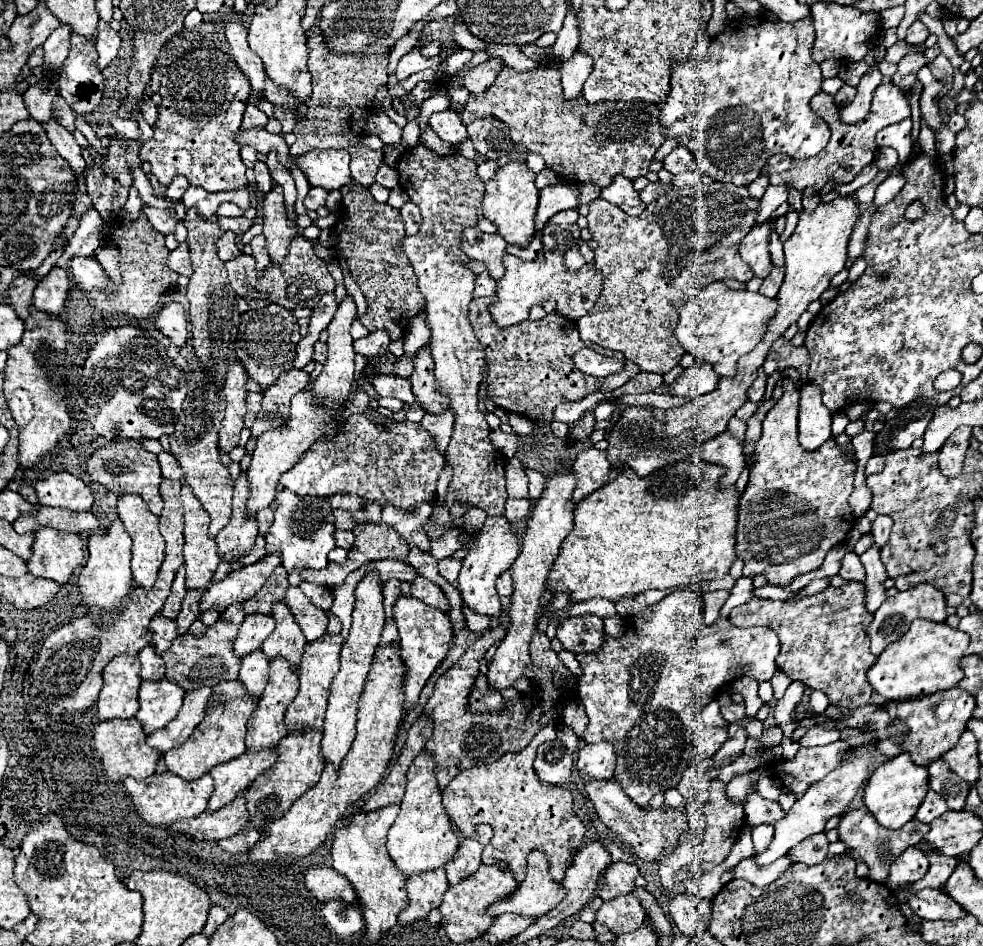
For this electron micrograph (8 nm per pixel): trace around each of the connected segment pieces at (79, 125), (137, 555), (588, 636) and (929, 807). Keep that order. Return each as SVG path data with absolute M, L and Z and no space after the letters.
M81 115L76 118L76 128L86 137L89 145L95 148L95 150L102 156L107 154L107 148L101 146L100 140L95 136L91 126L82 118Z
M127 494L127 496L119 496L119 504L117 504L117 512L119 512L119 520L123 520L125 530L129 532L131 540L133 540L133 560L131 560L131 570L133 570L133 578L135 584L149 590L155 584L157 572L161 568L163 556L165 556L165 540L159 532L159 518L155 514L149 512L145 500L141 496L135 494Z
M593 614L565 618L557 626L557 638L573 654L597 654L605 642L603 632L603 618Z
M929 790L927 792L927 796L925 796L925 800L923 800L923 804L919 806L919 810L917 810L917 820L919 822L925 822L925 824L931 824L935 818L939 818L943 812L947 812L949 808L947 808L947 804L945 804L945 800L935 792L935 790Z

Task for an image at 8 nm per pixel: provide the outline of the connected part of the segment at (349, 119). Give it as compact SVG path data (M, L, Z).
M321 34L309 36L309 72L313 92L307 104L307 116L297 122L293 134L297 142L291 146L291 154L305 154L313 148L345 148L351 154L350 170L353 180L363 186L375 182L379 164L383 162L381 150L369 150L361 142L363 124L371 112L371 100L379 86L387 84L387 58L371 56L369 60L359 60L353 54L335 56L329 54Z

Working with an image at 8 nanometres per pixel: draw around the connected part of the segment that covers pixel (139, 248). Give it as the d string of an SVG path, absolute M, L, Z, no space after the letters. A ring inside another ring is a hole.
M139 216L131 226L119 226L115 232L113 232L113 240L117 242L119 250L121 250L121 264L119 264L119 270L121 270L121 276L123 280L119 282L117 286L117 296L107 296L103 292L88 293L91 298L96 300L104 300L107 302L105 306L109 306L111 310L115 312L121 312L121 314L127 314L135 320L145 320L145 318L151 318L157 308L159 308L159 298L173 290L175 284L177 284L177 274L173 270L167 268L167 256L169 256L169 250L165 246L165 236L159 234L145 216Z

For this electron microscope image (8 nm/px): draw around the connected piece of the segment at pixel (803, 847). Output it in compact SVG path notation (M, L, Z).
M821 832L821 834L809 836L807 840L799 842L787 852L787 855L791 856L795 863L801 862L812 866L820 864L827 858L827 846L829 846L829 842L827 842L825 834Z

